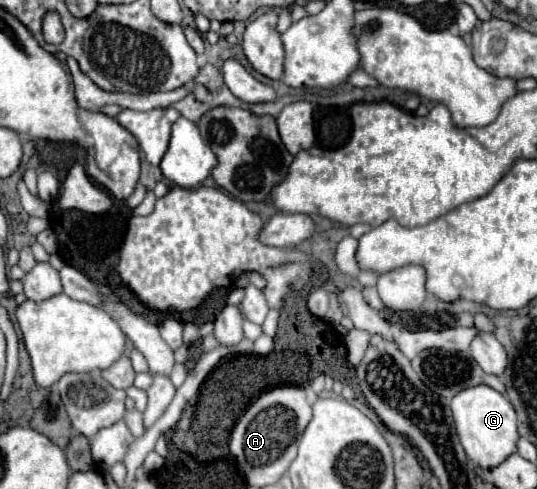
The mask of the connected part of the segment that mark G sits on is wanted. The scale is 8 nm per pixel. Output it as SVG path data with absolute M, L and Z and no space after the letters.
M479 385L479 387L467 387L459 391L459 395L451 399L451 411L465 453L479 467L491 469L503 463L511 453L515 453L515 445L519 439L517 413L511 407L511 403L505 399L505 395L501 395L493 387Z

